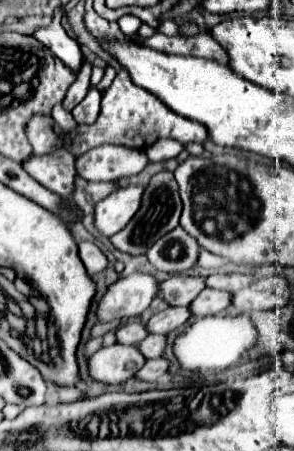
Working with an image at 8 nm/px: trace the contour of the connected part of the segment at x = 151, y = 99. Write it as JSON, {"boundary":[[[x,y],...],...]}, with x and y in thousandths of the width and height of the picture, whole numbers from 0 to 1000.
{"boundary":[[[405,155],[398,173],[384,177],[378,195],[350,208],[344,222],[344,248],[323,275],[276,275],[248,293],[228,297],[214,328],[241,337],[255,350],[289,341],[310,328],[330,328],[344,319],[398,319],[398,324],[432,324],[459,333],[493,333],[541,306],[595,306],[616,319],[636,315],[697,315],[704,310],[704,288],[690,275],[636,266],[622,257],[588,253],[534,213],[514,204],[459,191],[446,182],[446,169],[432,155]]]}

